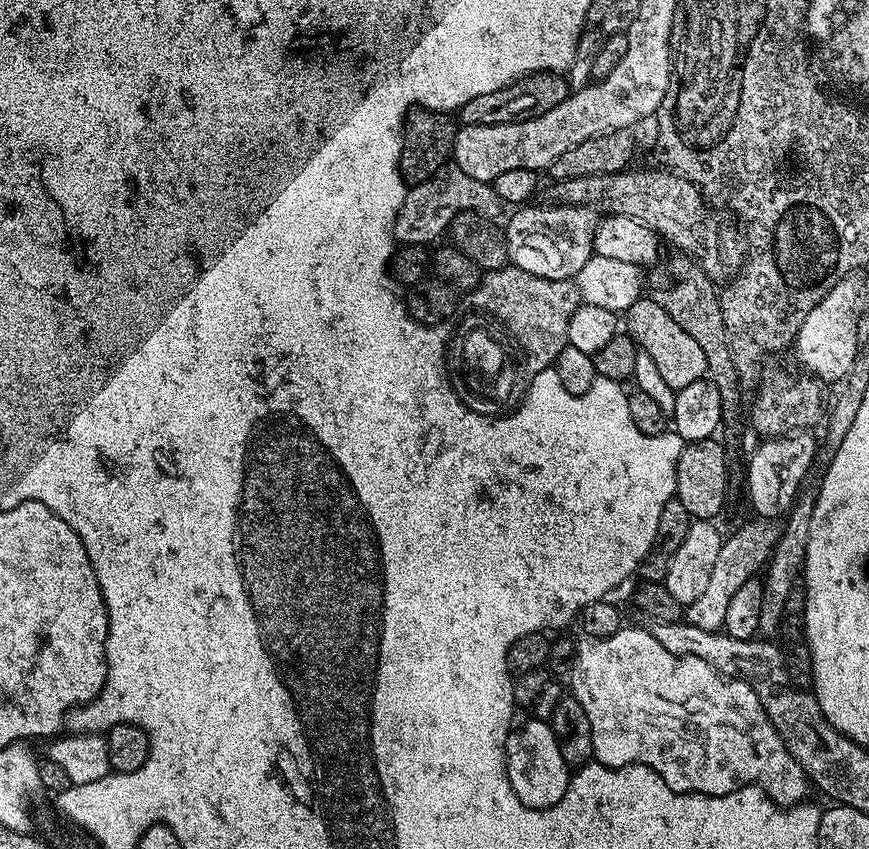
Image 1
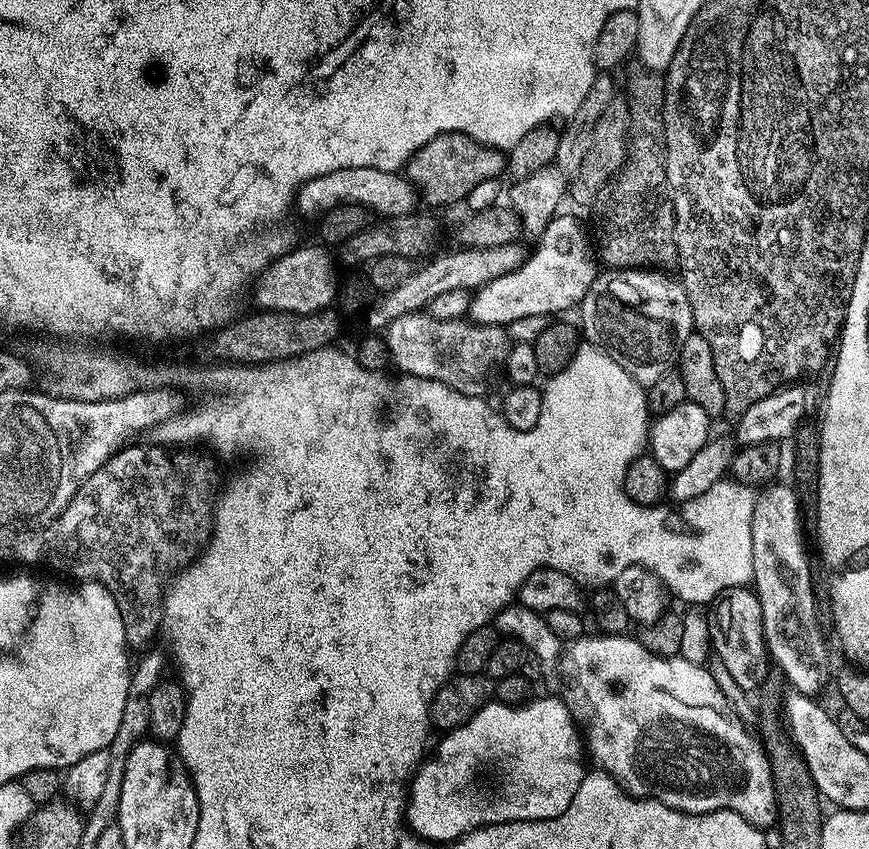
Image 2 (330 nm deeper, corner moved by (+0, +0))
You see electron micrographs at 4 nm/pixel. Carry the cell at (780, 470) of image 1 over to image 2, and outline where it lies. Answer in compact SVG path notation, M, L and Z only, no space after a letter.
M781 482L773 483L771 486L763 489L764 493L759 493L756 496L756 505L754 506L754 518L752 519L752 549L754 550L754 570L752 571L752 584L754 585L754 591L756 597L760 599L760 605L762 606L762 618L764 619L764 641L768 643L768 655L771 663L780 667L780 672L789 680L791 687L795 691L806 694L810 697L815 697L816 692L820 692L824 688L824 683L829 683L830 672L828 676L828 644L824 641L825 629L820 623L818 614L816 613L816 599L812 593L812 579L810 578L810 570L813 565L808 561L808 556L804 553L804 532L800 529L800 508L802 509L801 501L798 499L795 491L791 487L788 488Z

